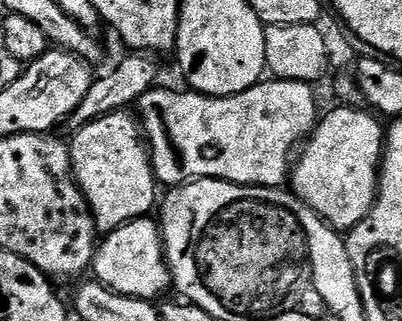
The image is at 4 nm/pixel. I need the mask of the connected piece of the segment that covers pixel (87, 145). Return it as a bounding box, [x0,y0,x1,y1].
[69,110,157,234]

